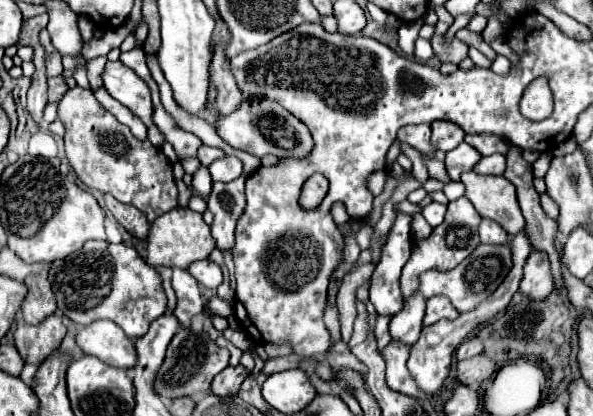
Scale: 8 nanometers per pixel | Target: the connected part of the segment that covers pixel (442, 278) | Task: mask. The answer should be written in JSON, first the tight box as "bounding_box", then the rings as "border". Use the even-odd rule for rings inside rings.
{"bounding_box":[417,245,511,311],"border":[[[479,245],[473,255],[469,255],[461,265],[457,265],[453,271],[425,271],[419,277],[417,293],[421,293],[425,299],[433,295],[445,295],[457,311],[471,311],[481,301],[485,301],[505,279],[505,275],[511,269],[511,249],[509,245]]]}

